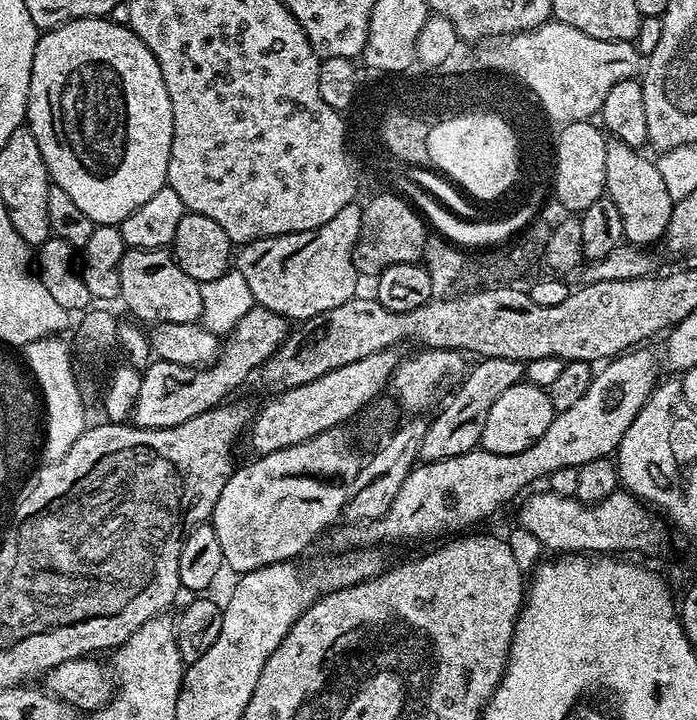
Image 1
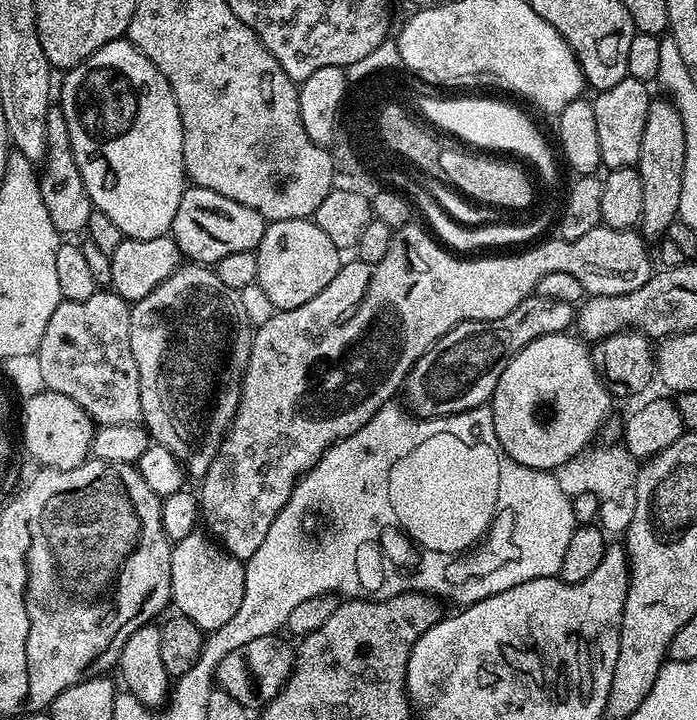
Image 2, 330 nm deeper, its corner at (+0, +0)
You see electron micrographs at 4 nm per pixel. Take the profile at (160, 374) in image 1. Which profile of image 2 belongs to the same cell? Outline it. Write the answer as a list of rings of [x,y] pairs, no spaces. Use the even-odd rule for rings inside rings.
[[[47,390],[27,397],[24,403],[24,428],[22,424],[22,448],[37,460],[37,465],[58,470],[74,470],[89,459],[92,450],[94,422],[66,394]]]

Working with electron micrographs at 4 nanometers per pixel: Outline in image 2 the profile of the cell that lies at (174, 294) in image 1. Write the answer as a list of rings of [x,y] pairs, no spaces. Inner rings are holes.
[[[188,262],[177,268],[174,274],[170,274],[170,278],[166,278],[166,282],[154,286],[154,290],[150,290],[150,294],[146,294],[146,298],[135,301],[131,305],[131,310],[130,350],[134,354],[134,362],[138,362],[138,378],[142,386],[142,423],[147,428],[149,437],[155,443],[166,446],[166,450],[170,450],[170,454],[174,454],[174,458],[189,477],[202,478],[210,470],[214,458],[220,452],[221,444],[227,437],[229,428],[232,427],[232,420],[240,405],[240,397],[237,392],[238,382],[244,379],[244,368],[247,366],[248,356],[252,352],[253,329],[246,318],[242,298],[237,289],[224,285],[216,277],[216,273],[211,267]]]

